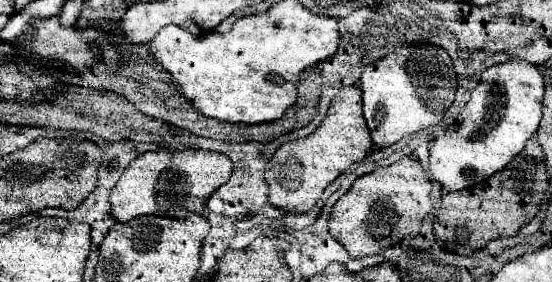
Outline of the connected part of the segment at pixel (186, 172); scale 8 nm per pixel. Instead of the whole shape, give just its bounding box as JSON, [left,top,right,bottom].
[109,150,231,222]

